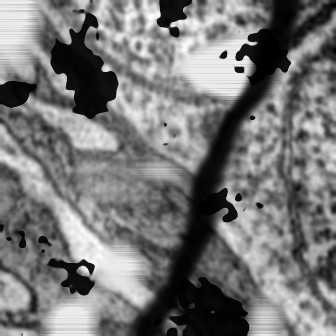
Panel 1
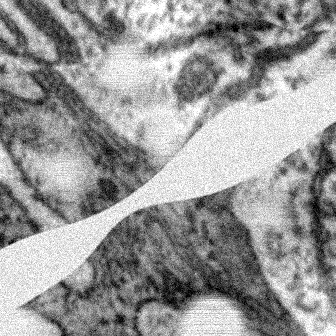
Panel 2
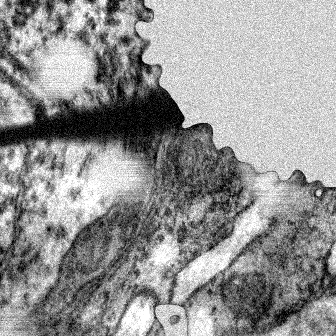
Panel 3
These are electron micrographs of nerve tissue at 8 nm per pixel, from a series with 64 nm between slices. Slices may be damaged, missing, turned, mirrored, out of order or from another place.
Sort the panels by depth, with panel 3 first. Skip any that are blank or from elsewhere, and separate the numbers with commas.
3, 1, 2

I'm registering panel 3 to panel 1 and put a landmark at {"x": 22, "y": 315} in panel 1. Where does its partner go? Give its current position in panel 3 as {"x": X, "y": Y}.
{"x": 327, "y": 283}

